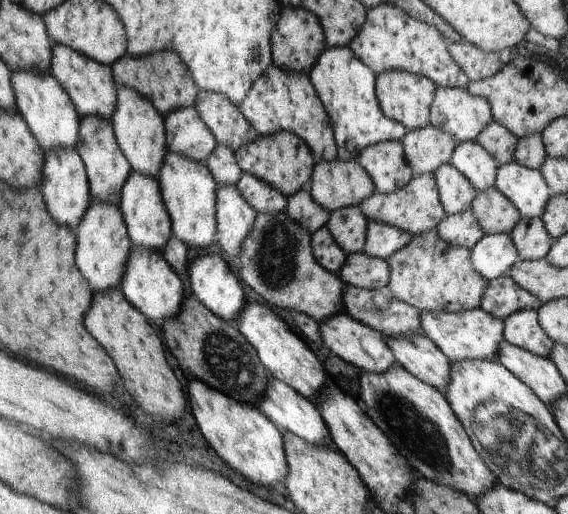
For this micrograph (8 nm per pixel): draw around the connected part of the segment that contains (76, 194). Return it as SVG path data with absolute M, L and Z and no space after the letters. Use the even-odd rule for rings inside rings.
M58 147L45 151L44 168L41 170L40 189L46 194L46 202L50 202L50 214L58 218L58 222L66 226L78 226L88 204L90 204L91 188L88 188L86 166L79 152L72 147Z

